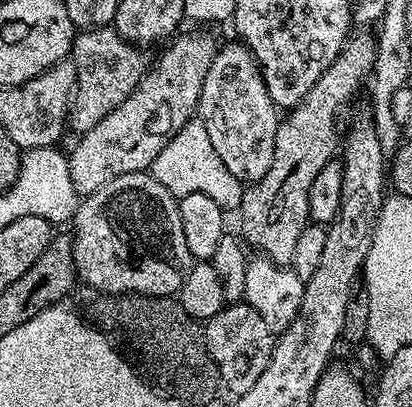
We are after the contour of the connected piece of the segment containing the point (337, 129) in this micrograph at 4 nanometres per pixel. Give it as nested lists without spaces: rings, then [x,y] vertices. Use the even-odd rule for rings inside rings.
[[[366,30],[360,32],[359,36],[354,34],[347,39],[346,45],[330,63],[328,70],[324,70],[316,86],[312,86],[304,99],[279,119],[272,166],[268,166],[268,174],[264,174],[264,178],[249,185],[241,193],[236,209],[237,215],[242,215],[241,239],[251,249],[259,248],[262,254],[279,266],[289,265],[293,261],[296,241],[310,220],[308,200],[302,196],[293,196],[286,183],[290,176],[314,177],[320,174],[322,167],[335,159],[334,151],[339,151],[340,141],[351,123],[350,111],[354,108],[354,95],[361,90],[362,83],[365,85],[371,79],[376,58],[376,40]]]

